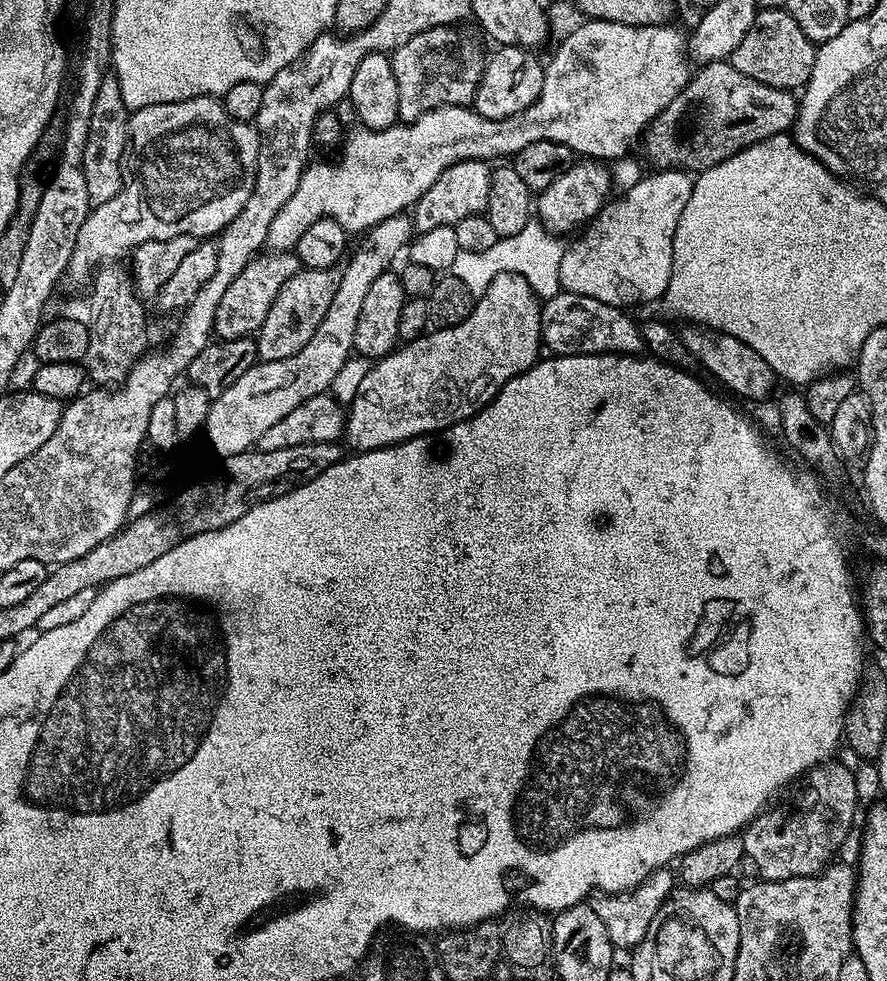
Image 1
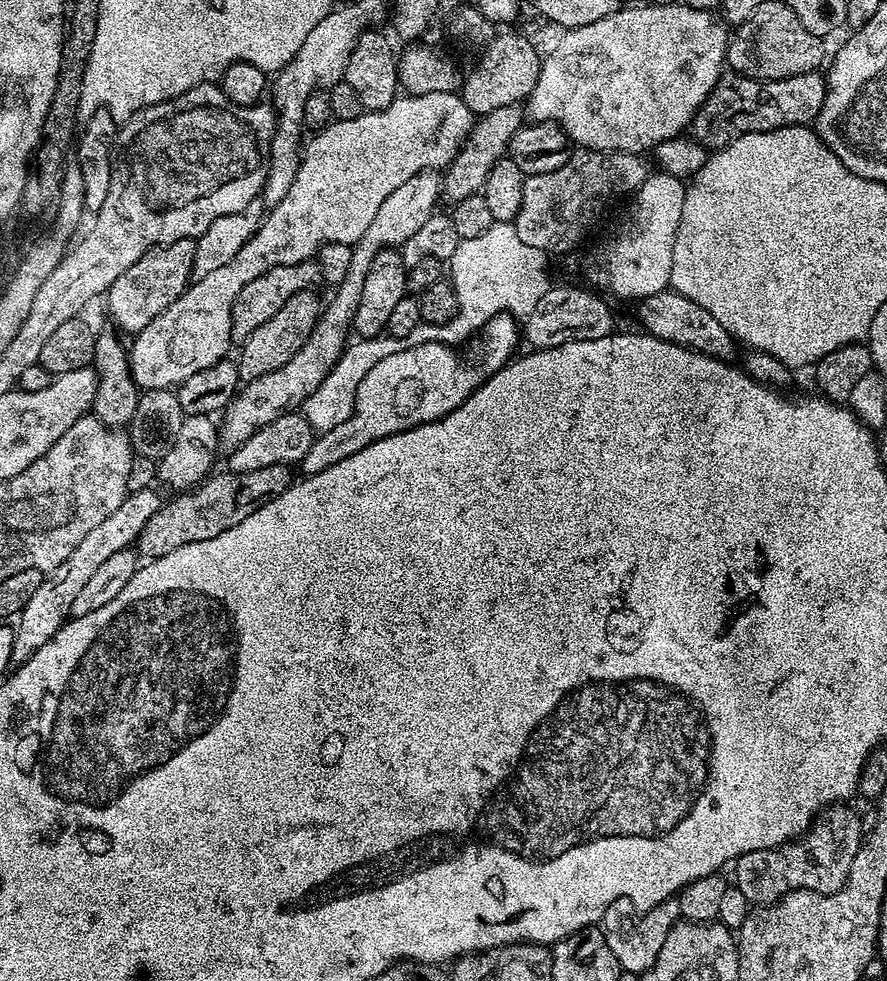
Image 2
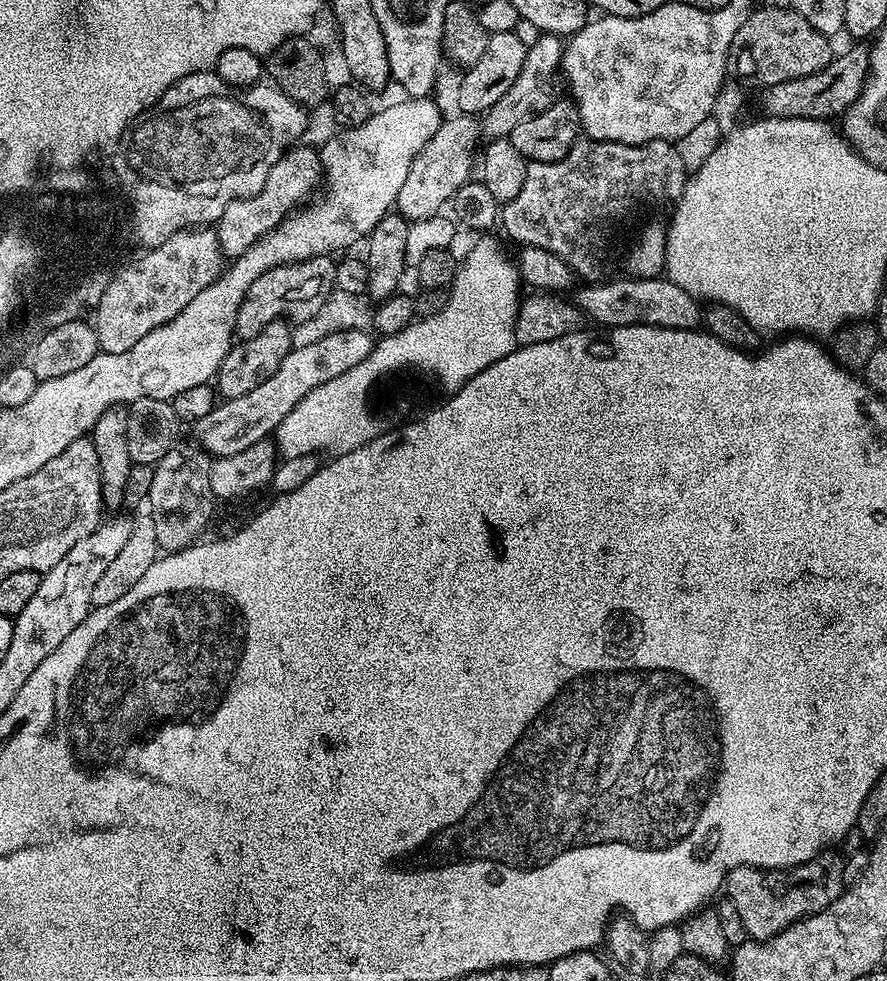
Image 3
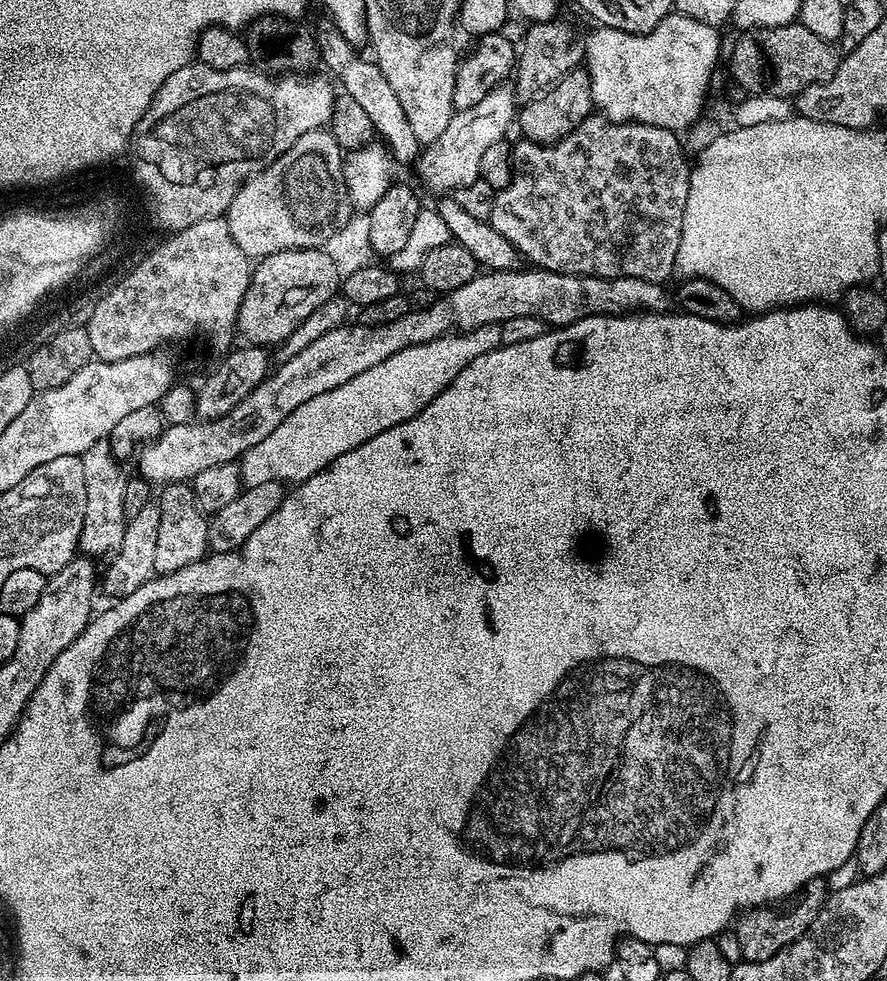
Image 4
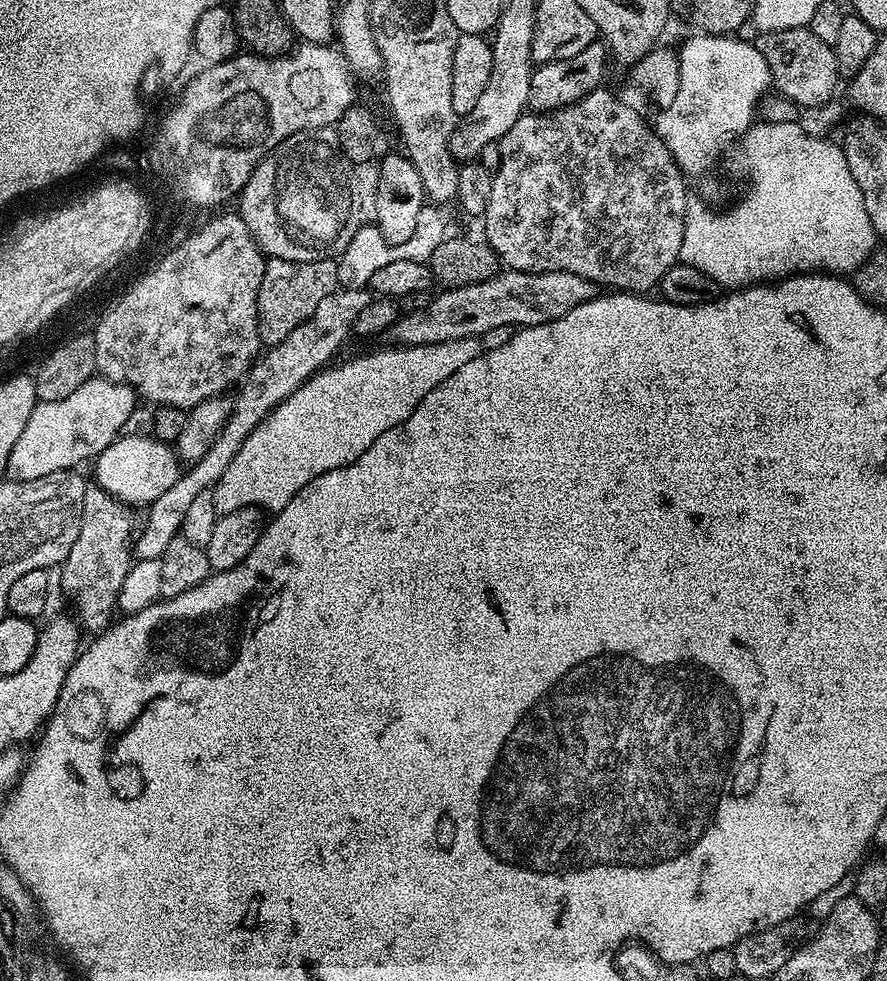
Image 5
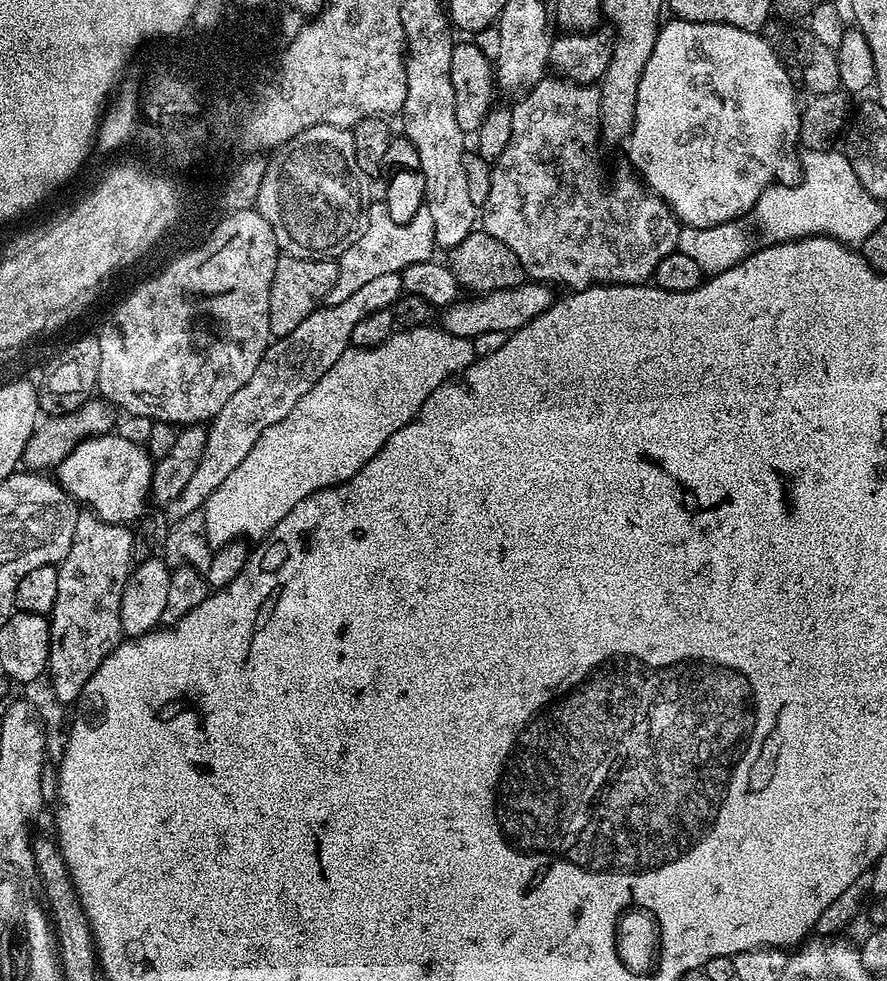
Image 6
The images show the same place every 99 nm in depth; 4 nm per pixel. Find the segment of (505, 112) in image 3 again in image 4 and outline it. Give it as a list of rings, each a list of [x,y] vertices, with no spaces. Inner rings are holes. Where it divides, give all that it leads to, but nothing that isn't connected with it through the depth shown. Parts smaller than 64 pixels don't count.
[[[563,18],[541,20],[529,28],[532,29],[525,34],[524,41],[519,41],[518,59],[514,69],[514,91],[520,102],[535,100],[541,92],[547,92],[584,59],[585,41],[576,33],[575,26],[567,24]]]

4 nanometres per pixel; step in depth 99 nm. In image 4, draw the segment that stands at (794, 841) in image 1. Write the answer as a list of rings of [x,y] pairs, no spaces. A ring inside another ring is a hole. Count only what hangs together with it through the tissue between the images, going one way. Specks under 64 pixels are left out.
[[[823,879],[812,880],[789,899],[774,904],[765,904],[759,908],[747,909],[734,924],[738,942],[742,946],[744,960],[766,962],[766,958],[774,958],[774,954],[778,954],[778,950],[789,948],[808,929],[810,922],[814,922],[814,918],[818,918],[820,908],[826,899],[824,884]]]

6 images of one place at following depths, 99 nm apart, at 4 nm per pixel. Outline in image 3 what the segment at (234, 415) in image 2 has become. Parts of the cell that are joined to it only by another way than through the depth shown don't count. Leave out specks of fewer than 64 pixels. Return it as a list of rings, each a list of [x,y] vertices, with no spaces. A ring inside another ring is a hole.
[[[455,114],[445,119],[438,126],[434,138],[422,146],[422,150],[410,162],[410,170],[406,174],[406,182],[398,190],[398,198],[394,205],[395,211],[405,220],[421,220],[437,215],[440,208],[449,203],[453,194],[474,176],[472,159],[477,159],[478,145],[482,140],[482,124],[475,115]],[[480,140],[480,141],[479,141]],[[476,143],[477,148],[476,148]]]

